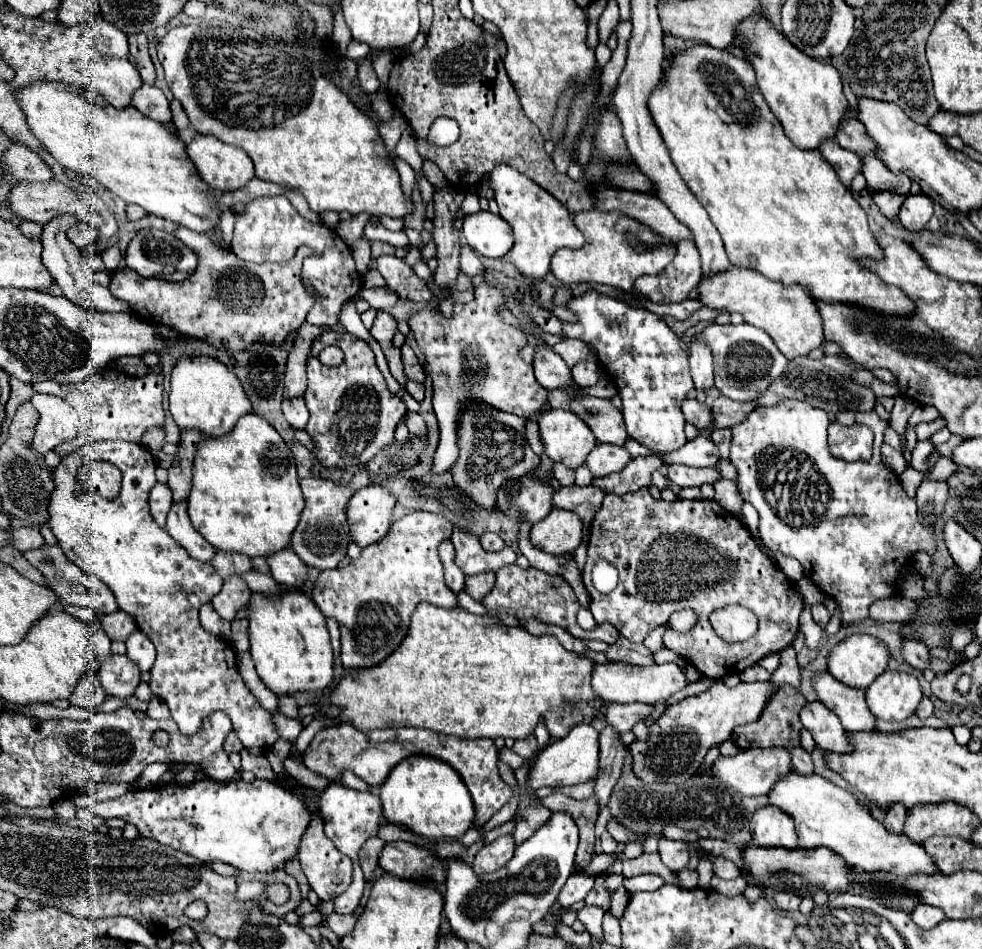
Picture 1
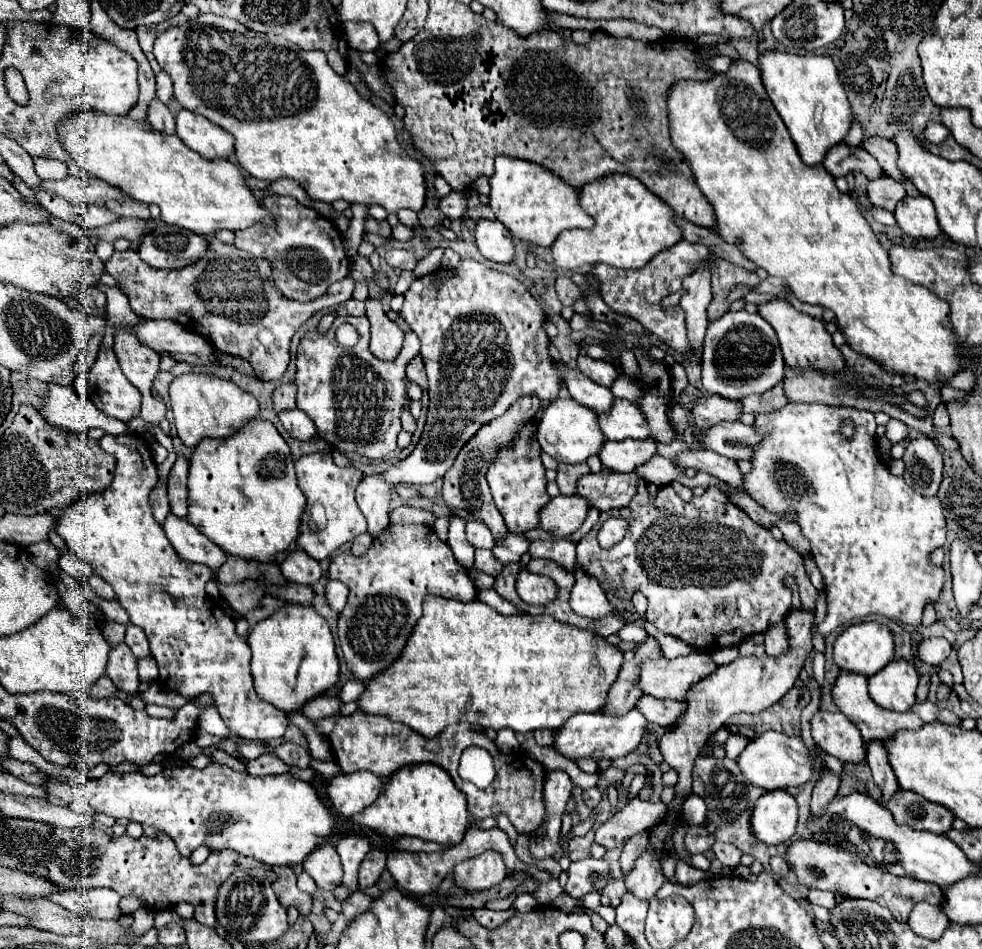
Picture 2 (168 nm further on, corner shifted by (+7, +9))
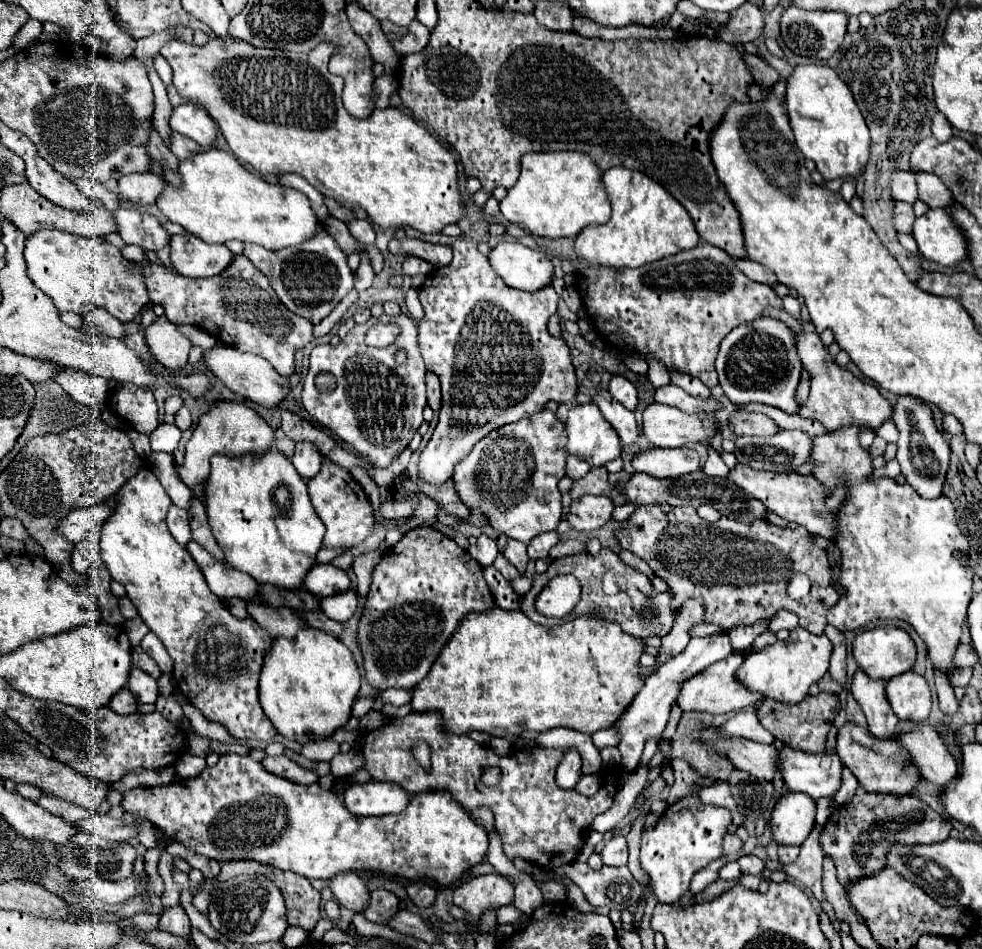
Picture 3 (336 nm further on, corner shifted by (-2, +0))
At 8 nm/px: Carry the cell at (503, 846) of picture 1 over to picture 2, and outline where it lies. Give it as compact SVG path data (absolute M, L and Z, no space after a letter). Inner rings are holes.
M496 851L482 853L480 857L462 861L454 867L454 881L456 887L464 891L484 891L490 889L506 879L508 871L506 865Z

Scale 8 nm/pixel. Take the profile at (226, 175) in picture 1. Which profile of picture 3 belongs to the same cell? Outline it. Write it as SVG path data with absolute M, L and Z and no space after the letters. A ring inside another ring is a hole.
M187 102L187 104L181 104L181 106L173 108L169 126L175 132L179 132L179 134L183 134L183 136L187 136L191 140L195 140L205 150L217 148L217 124L197 104Z

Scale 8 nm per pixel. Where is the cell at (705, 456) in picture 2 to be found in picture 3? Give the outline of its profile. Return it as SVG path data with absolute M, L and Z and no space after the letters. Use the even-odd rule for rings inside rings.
M737 464L733 470L729 470L727 474L729 482L741 486L741 490L745 490L747 494L753 494L753 498L757 498L759 502L763 502L763 506L785 518L787 522L795 522L803 528L807 528L811 534L821 534L827 540L831 540L833 534L833 518L835 512L829 512L823 504L825 500L825 490L821 486L821 482L817 482L811 474L807 476L799 476L793 472L761 472L761 470L753 470L745 464Z

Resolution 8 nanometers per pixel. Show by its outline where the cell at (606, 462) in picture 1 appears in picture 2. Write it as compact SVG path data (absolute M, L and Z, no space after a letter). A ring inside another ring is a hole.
M624 439L624 441L606 441L600 449L600 461L612 471L630 473L636 467L644 465L656 455L658 441L652 439Z

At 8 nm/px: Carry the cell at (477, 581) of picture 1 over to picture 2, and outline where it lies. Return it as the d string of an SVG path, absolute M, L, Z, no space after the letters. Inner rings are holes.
M476 549L476 561L474 561L474 567L478 571L484 571L488 575L498 575L504 565L494 557L494 553L486 551L486 549Z

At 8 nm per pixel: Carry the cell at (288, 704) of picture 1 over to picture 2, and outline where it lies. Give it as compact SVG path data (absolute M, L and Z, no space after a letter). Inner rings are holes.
M324 695L324 697L318 697L316 701L308 701L308 709L304 709L304 715L312 721L318 721L318 719L326 719L326 717L332 717L340 711L342 707L342 701L338 695Z

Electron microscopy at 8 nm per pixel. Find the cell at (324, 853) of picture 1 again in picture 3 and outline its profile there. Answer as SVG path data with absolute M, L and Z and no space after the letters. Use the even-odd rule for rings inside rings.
M337 874L337 878L329 880L329 888L341 906L361 912L369 900L369 892L365 888L365 880L359 874Z

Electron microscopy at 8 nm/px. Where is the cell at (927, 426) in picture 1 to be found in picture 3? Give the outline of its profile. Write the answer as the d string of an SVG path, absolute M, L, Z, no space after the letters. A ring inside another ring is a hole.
M945 414L945 416L943 416L941 428L943 428L943 432L945 432L945 434L949 434L949 436L959 436L959 438L963 438L961 422L957 422L957 418L955 418L953 414Z

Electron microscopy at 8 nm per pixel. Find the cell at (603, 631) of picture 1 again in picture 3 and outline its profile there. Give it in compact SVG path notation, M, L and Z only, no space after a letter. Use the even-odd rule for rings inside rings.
M601 550L595 558L591 554L577 554L577 556L567 556L567 558L557 558L549 564L549 568L543 572L543 574L535 574L533 576L533 586L527 594L523 594L523 602L521 602L521 612L525 612L535 624L541 624L541 626L559 626L561 622L567 622L567 620L575 620L575 618L581 618L581 616L589 616L591 612L599 612L599 618L605 620L605 622L617 622L623 632L635 636L635 638L649 638L649 636L665 636L671 626L673 626L673 616L669 612L669 594L663 592L663 594L657 594L651 586L651 580L641 574L641 572L635 572L633 568L625 566L619 556L611 550ZM605 570L617 570L621 572L623 576L623 588L619 588L617 594L607 594L603 590L603 576L605 576ZM559 574L573 574L579 584L581 584L581 600L579 604L575 606L575 610L565 616L565 620L557 620L557 618L545 618L541 614L537 614L533 602L537 598L537 594L547 586L547 582Z

